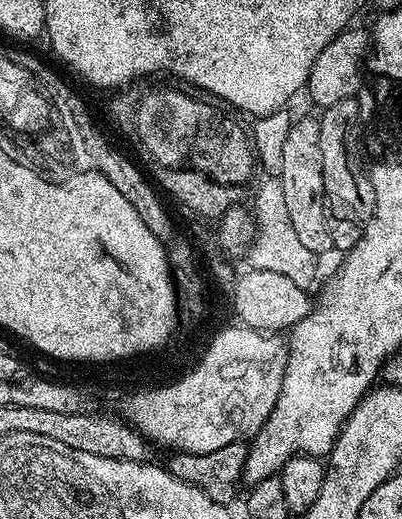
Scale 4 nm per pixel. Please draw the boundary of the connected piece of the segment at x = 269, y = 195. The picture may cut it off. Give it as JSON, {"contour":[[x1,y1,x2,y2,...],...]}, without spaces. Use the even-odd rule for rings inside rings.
{"contour":[[267,176,255,192,256,201,256,232,253,243,248,251,252,262,251,266,256,269,274,271,288,277,296,285,307,288,316,277,317,256,310,249,305,248,298,240,289,220,288,209,285,206,285,194,283,181,279,176]]}

